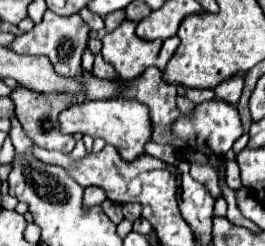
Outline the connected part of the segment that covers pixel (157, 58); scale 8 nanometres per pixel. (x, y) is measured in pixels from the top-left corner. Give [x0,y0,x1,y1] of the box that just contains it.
[102,19,180,81]

